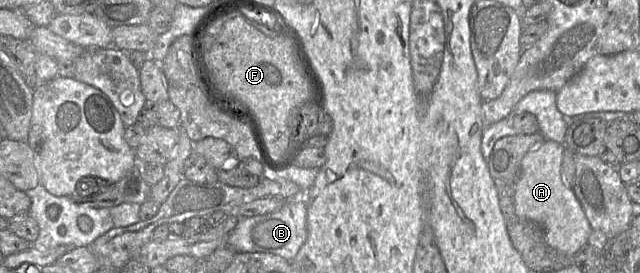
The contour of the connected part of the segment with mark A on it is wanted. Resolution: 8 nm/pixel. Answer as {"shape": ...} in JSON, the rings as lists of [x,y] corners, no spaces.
{"shape":[[[546,140],[526,153],[522,159],[521,174],[515,189],[514,208],[519,217],[530,220],[542,228],[549,246],[574,256],[588,243],[593,230],[573,189],[562,179],[564,149],[563,144]]]}

